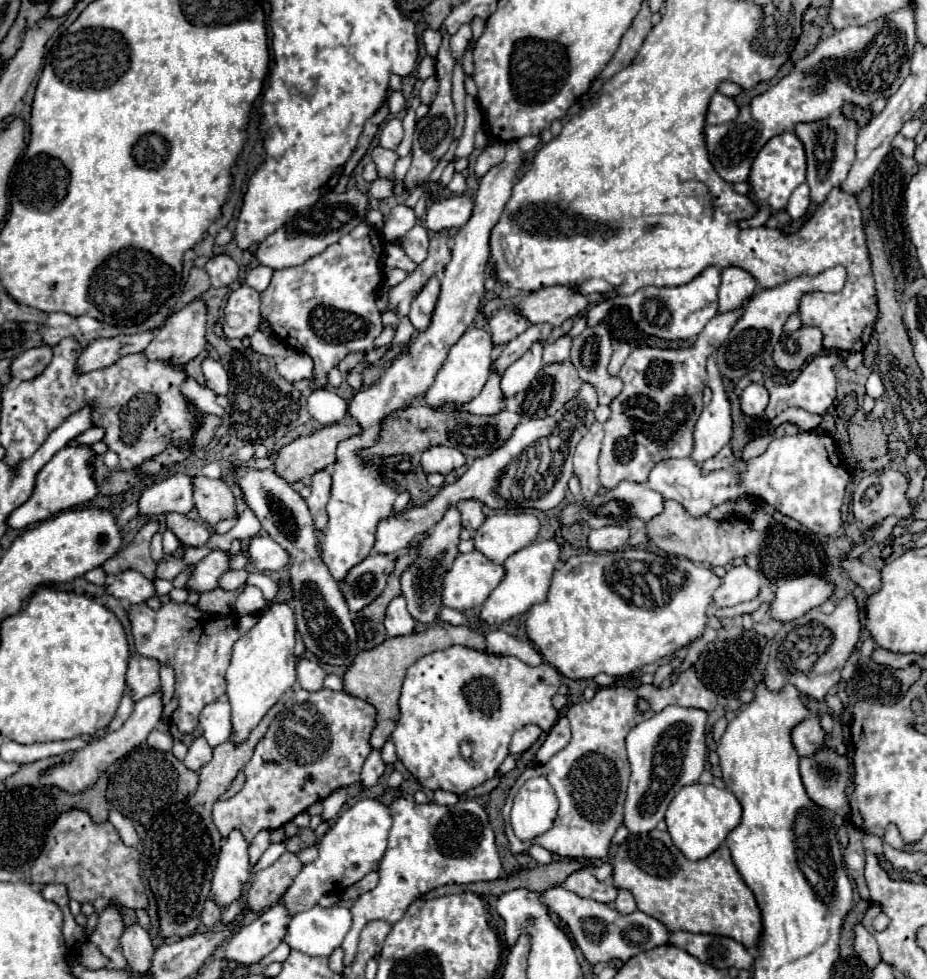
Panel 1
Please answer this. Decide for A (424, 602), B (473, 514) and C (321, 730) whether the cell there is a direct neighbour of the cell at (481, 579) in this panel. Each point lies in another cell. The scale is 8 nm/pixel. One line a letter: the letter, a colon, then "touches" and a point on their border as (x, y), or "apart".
A: touches (444, 575)
B: apart
C: apart

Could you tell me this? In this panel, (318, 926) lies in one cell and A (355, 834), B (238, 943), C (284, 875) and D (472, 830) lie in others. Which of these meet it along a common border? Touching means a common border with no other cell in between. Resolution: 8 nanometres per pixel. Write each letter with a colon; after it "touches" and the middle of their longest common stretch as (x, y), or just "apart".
A: touches (304, 910)
B: touches (286, 928)
C: apart
D: touches (350, 926)

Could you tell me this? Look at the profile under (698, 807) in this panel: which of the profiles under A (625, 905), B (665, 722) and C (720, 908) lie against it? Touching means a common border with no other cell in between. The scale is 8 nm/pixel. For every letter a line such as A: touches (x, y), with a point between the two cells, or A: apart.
A: apart
B: touches (675, 795)
C: touches (684, 854)

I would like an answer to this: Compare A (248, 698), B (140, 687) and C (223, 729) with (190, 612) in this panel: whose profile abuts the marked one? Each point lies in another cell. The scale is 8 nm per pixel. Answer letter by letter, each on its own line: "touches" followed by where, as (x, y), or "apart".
A: touches (229, 663)
B: touches (148, 657)
C: touches (204, 707)

